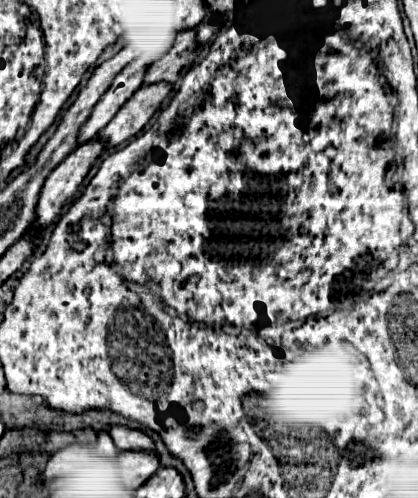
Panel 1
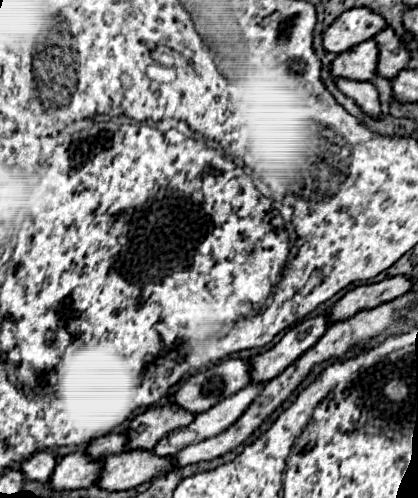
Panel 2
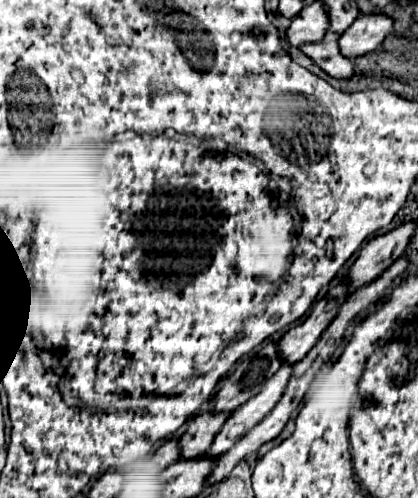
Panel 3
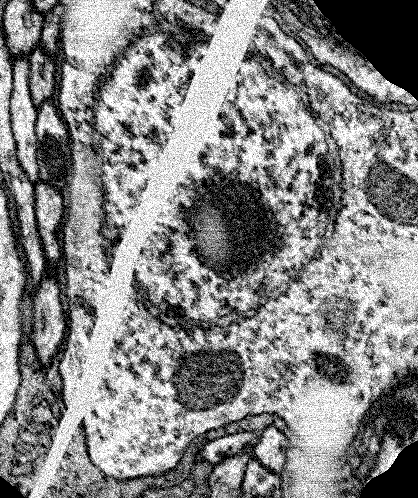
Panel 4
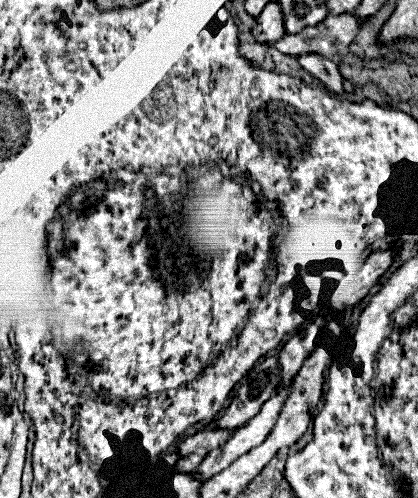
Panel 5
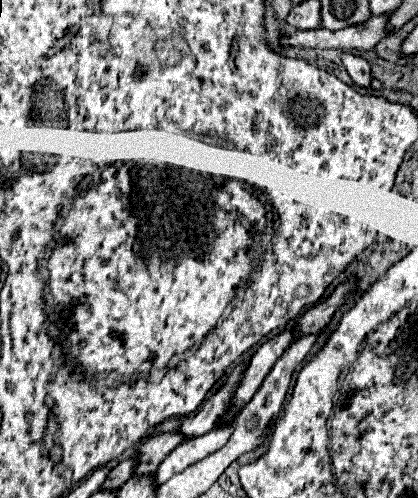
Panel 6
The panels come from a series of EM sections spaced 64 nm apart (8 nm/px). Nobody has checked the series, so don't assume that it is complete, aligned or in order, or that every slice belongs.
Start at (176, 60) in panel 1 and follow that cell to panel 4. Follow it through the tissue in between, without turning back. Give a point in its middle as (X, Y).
(40, 78)

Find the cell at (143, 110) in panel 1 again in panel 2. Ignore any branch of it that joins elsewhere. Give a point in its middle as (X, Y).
(196, 396)

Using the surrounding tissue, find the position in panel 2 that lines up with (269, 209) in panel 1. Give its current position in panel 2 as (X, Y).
(138, 242)

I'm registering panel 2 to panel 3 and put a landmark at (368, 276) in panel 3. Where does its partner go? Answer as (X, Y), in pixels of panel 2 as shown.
(335, 324)

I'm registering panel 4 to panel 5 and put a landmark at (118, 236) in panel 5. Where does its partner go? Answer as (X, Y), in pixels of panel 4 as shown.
(289, 188)

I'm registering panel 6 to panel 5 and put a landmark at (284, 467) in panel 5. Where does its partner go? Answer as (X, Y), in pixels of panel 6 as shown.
(239, 474)

